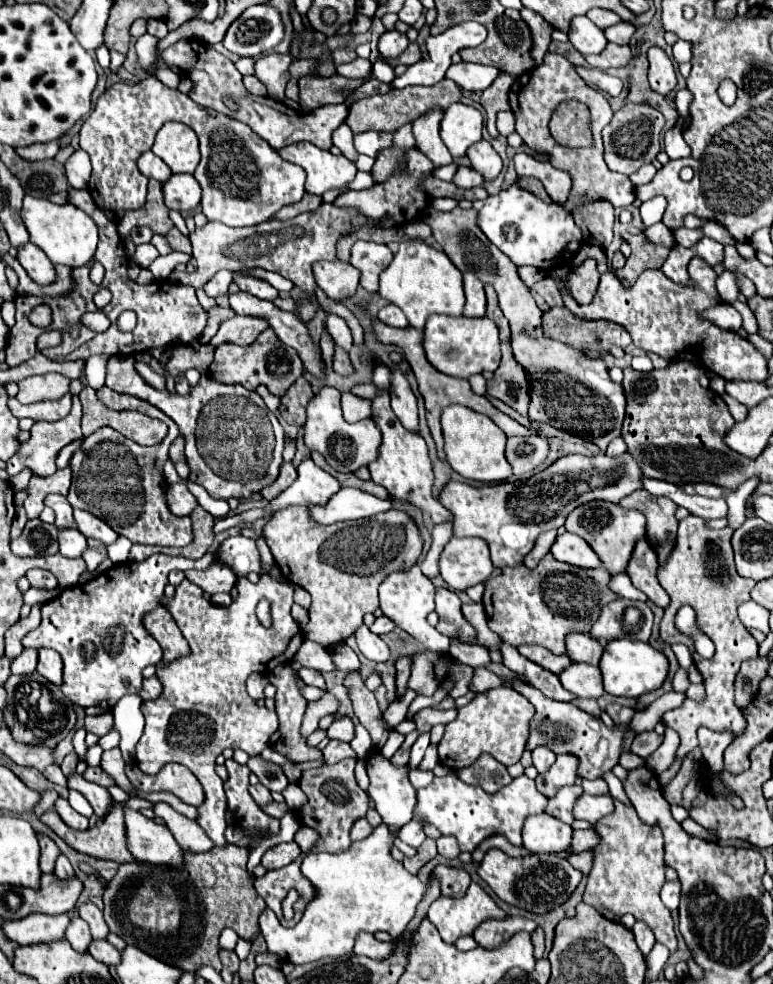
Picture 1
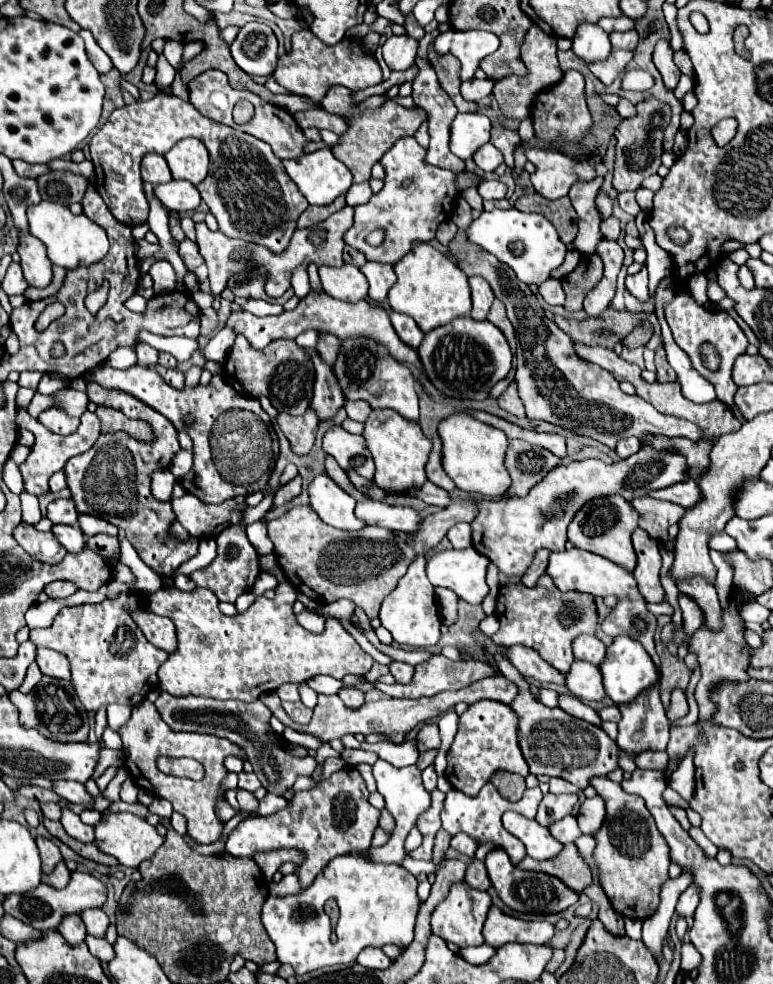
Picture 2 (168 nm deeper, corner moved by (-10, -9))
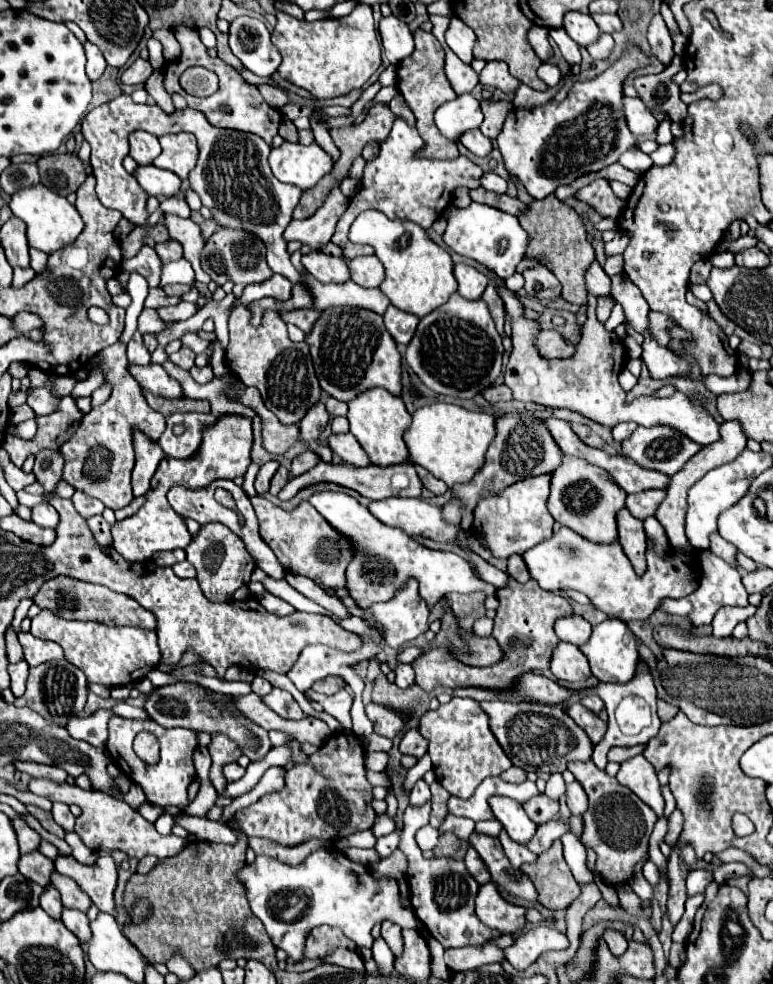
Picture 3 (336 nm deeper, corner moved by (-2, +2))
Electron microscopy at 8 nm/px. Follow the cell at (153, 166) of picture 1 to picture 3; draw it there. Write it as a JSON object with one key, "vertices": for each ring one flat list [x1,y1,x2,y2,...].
{"vertices":[[145,131,131,133,129,145,131,145,129,155,137,161,137,165,151,165,155,161,155,157,161,153,157,137,153,137,151,133,145,133]]}

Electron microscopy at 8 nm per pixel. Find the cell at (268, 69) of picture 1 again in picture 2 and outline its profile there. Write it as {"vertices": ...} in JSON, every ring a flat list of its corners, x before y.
{"vertices":[[303,28,292,35,291,43,290,52,279,58,273,78,277,84,293,94,301,94,315,102,321,102,331,86,339,84,355,92,381,82,381,66,375,56,363,48,362,39,343,39,334,46,329,46,319,40,311,30]]}

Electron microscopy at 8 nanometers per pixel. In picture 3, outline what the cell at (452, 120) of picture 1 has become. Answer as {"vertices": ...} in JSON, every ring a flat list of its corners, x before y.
{"vertices":[[465,93,455,97,453,101,443,103,437,111,435,111,435,125,441,131,443,137,447,137,449,141,459,141,459,137,469,131,469,129,477,129,483,123,483,113,481,113,481,105,479,101]]}

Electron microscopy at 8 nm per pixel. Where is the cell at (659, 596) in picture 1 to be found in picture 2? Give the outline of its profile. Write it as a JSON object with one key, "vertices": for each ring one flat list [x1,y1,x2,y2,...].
{"vertices":[[635,528,631,540,637,554,637,566,633,574,637,578,639,592,647,602,663,602,665,590,659,582,659,570,661,570,659,544,643,528]]}

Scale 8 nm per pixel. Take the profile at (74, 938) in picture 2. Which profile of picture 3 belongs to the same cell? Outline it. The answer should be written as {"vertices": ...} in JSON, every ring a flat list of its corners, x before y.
{"vertices":[[47,887,47,891,41,895,41,909,53,917,53,919,61,919,61,911,63,911,63,903,59,899,59,891,55,887]]}

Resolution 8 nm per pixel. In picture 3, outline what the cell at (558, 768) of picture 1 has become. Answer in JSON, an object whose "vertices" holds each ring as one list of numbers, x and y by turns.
{"vertices":[[539,793,539,795,531,797,527,803,523,803,523,809,525,809,525,813,529,815,531,821,541,825,541,823,547,823,547,821,557,817,559,801,549,799,545,793]]}

